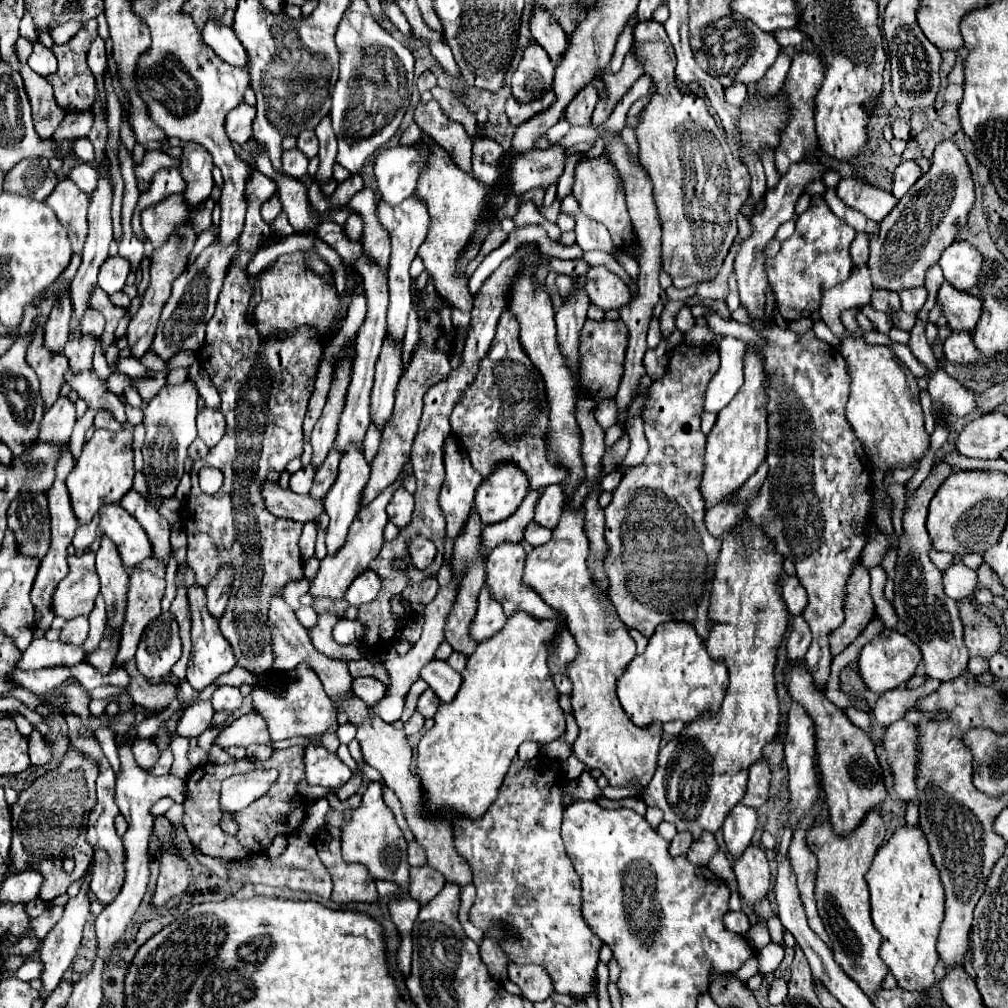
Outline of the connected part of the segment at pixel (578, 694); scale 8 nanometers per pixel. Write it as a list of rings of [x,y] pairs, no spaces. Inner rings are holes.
[[[567,507],[563,511],[563,517],[559,519],[557,527],[553,529],[553,537],[551,541],[547,541],[541,547],[535,547],[527,559],[525,559],[525,571],[523,571],[523,583],[531,589],[535,589],[543,601],[547,605],[551,605],[555,611],[561,611],[567,615],[567,629],[573,633],[573,637],[577,637],[577,645],[579,645],[579,657],[577,661],[573,661],[567,669],[567,677],[573,683],[573,693],[571,693],[571,703],[573,703],[573,711],[575,711],[575,721],[579,725],[579,737],[573,743],[573,749],[577,753],[577,757],[589,767],[589,769],[599,769],[607,779],[609,785],[625,785],[635,781],[637,787],[647,787],[647,783],[651,781],[655,769],[657,769],[657,753],[659,753],[659,741],[661,741],[661,723],[653,721],[647,727],[637,727],[631,723],[631,719],[625,715],[617,693],[615,693],[615,685],[617,679],[623,675],[623,671],[627,669],[629,661],[633,661],[635,657],[635,643],[627,633],[627,627],[621,625],[621,619],[617,617],[617,613],[613,611],[613,617],[609,617],[609,613],[605,613],[605,605],[601,605],[601,601],[597,601],[595,589],[593,589],[593,581],[589,581],[589,571],[587,571],[587,555],[589,555],[589,539],[585,537],[585,529],[583,529],[583,513],[571,513]]]

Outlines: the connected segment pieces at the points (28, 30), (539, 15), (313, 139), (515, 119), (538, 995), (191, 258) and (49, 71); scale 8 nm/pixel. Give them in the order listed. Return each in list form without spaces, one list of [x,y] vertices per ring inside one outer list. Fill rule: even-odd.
[[[25,10],[24,16],[21,19],[21,35],[23,35],[25,39],[29,39],[31,43],[41,43],[41,41],[39,41],[39,35],[37,35],[37,31],[35,31],[33,19],[31,19],[31,15],[27,10]]]
[[[537,9],[529,21],[529,27],[531,27],[533,39],[547,51],[553,65],[557,65],[563,53],[567,51],[567,35],[561,29],[561,25],[555,23],[549,13],[545,13],[543,9]]]
[[[305,131],[305,133],[299,133],[297,137],[297,147],[311,159],[317,155],[319,151],[319,141],[317,141],[317,135],[315,131]]]
[[[547,91],[541,99],[535,99],[531,103],[519,103],[515,97],[509,97],[507,103],[505,103],[505,111],[507,111],[507,117],[509,117],[509,121],[513,125],[521,125],[529,117],[541,113],[541,109],[553,105],[553,101],[555,101],[555,93],[553,91]]]
[[[509,963],[509,981],[517,983],[521,987],[523,995],[533,1003],[549,999],[555,991],[551,975],[541,965]]]
[[[212,224],[209,229],[203,231],[203,233],[199,235],[193,250],[187,257],[187,265],[192,264],[200,253],[214,241],[216,233],[217,229]]]
[[[35,45],[33,53],[29,57],[29,67],[41,77],[49,77],[49,75],[53,75],[57,71],[57,59],[55,59],[51,49]]]

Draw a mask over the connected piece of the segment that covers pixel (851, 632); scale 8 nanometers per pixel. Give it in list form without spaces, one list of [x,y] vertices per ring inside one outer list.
[[[861,565],[857,573],[853,573],[853,581],[849,581],[847,603],[845,603],[845,621],[837,631],[829,635],[831,653],[841,653],[851,641],[859,637],[865,625],[875,617],[875,605],[869,595],[869,571]]]

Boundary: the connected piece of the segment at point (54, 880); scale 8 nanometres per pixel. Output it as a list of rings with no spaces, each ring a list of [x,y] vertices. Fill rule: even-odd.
[[[69,749],[59,763],[59,767],[43,773],[37,777],[27,789],[23,789],[17,797],[17,801],[11,805],[11,821],[13,821],[13,841],[11,841],[11,863],[9,873],[23,873],[25,869],[35,869],[43,875],[43,885],[39,889],[41,901],[53,901],[55,897],[63,895],[67,887],[75,881],[79,881],[89,867],[93,859],[93,849],[85,839],[87,833],[87,817],[91,815],[97,795],[95,795],[95,781],[99,777],[99,765],[97,761],[89,759],[79,749]],[[71,857],[75,861],[75,867],[71,873],[63,869],[63,859]]]

